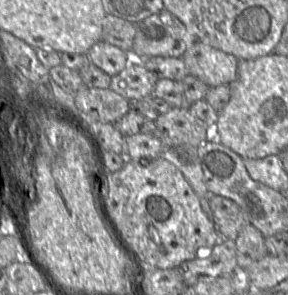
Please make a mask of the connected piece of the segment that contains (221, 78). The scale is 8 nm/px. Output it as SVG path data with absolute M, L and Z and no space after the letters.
M195 41L182 58L189 74L209 87L229 84L237 76L239 59L202 41Z

